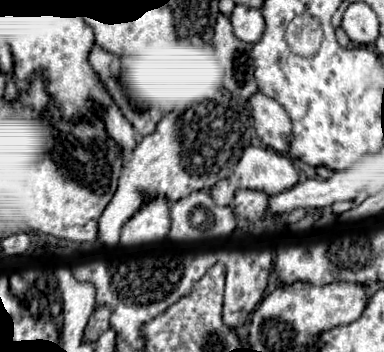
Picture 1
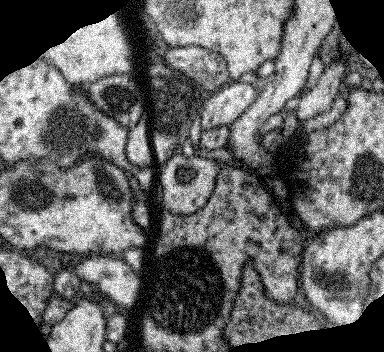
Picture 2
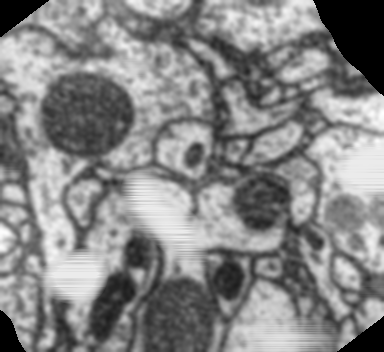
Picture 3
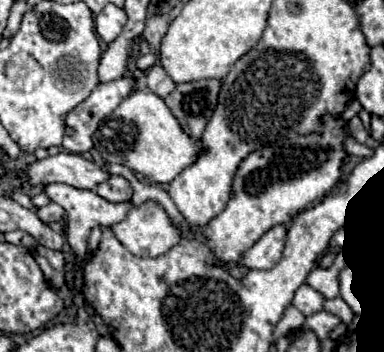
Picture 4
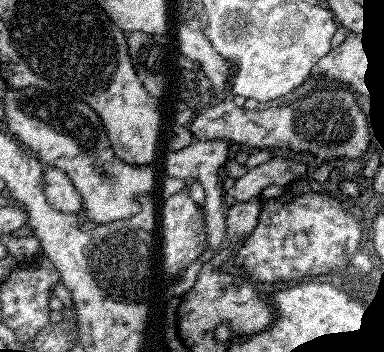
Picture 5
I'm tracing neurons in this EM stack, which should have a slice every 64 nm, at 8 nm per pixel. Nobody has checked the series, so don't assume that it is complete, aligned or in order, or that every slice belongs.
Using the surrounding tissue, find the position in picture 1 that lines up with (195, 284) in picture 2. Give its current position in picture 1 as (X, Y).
(158, 264)

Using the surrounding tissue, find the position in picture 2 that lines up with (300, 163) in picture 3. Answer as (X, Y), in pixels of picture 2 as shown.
(220, 73)

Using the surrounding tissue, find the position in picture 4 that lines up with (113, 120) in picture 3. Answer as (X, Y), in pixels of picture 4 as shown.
(185, 294)

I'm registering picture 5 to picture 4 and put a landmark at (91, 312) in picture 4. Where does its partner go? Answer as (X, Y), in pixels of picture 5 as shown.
(200, 263)

